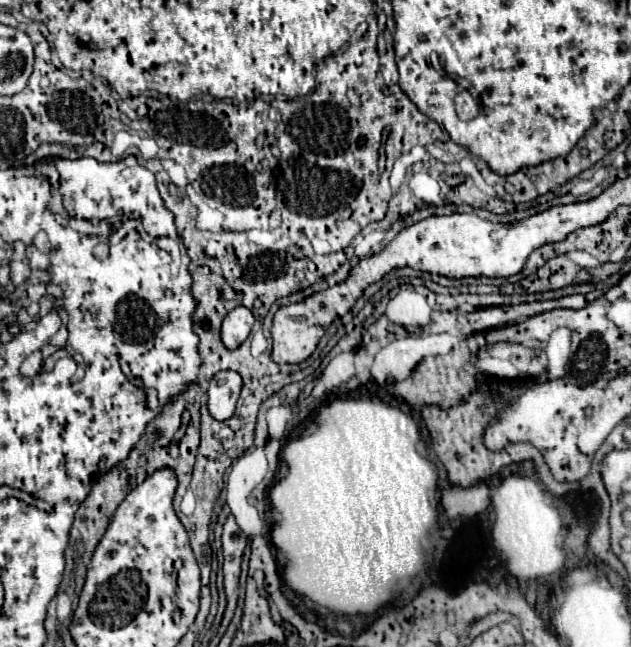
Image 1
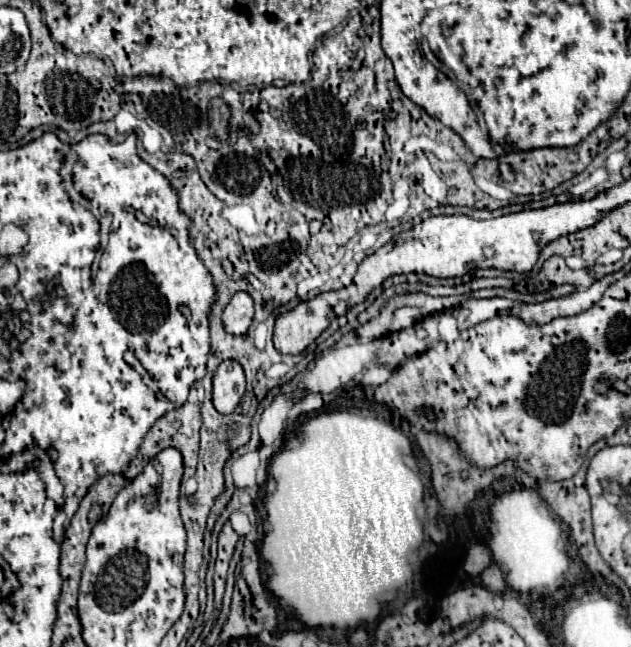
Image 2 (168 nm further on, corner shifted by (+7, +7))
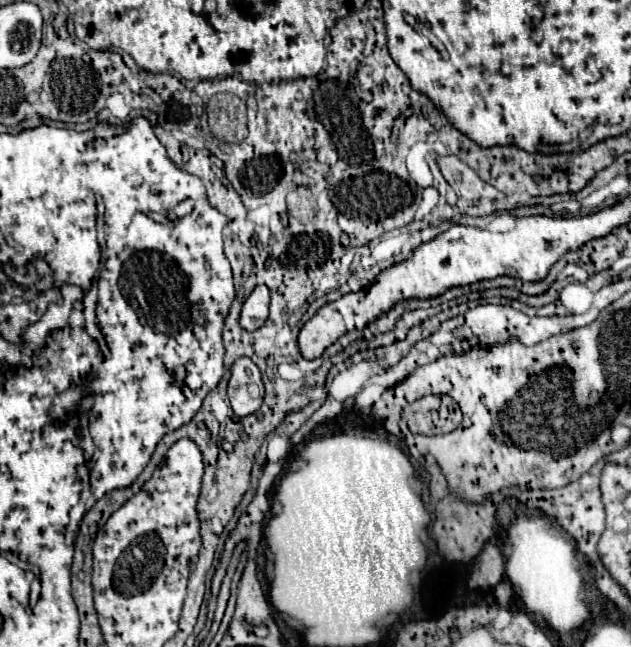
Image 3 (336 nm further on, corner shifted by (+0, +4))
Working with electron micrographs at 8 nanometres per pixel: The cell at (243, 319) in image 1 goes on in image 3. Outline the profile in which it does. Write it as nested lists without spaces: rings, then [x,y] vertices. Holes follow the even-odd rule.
[[[258,285],[244,301],[244,307],[240,313],[240,325],[246,331],[260,329],[268,319],[268,305],[270,305],[270,289],[266,285]]]

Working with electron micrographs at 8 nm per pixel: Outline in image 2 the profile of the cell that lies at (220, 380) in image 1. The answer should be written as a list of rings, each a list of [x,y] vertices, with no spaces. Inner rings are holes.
[[[223,360],[213,376],[213,406],[221,414],[231,414],[245,392],[245,374],[239,362]]]

